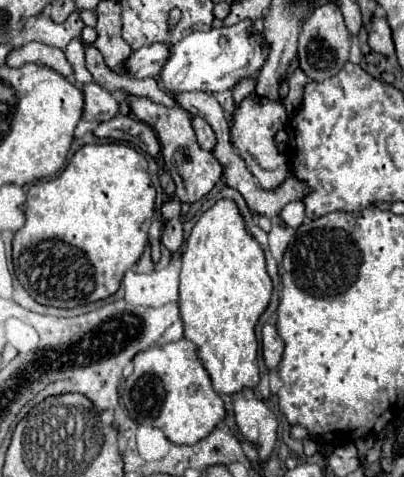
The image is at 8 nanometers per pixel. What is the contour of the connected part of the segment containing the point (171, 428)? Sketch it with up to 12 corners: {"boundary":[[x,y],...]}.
{"boundary":[[187,338],[135,354],[121,402],[197,444],[225,418]]}

